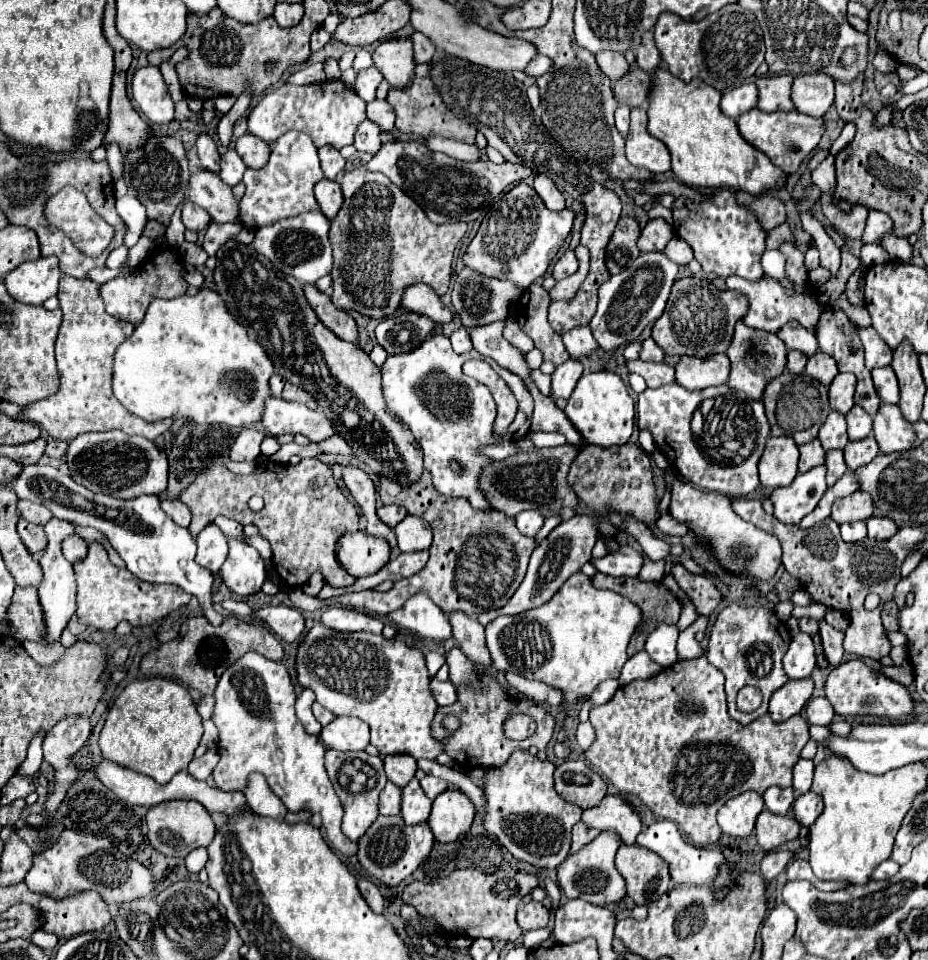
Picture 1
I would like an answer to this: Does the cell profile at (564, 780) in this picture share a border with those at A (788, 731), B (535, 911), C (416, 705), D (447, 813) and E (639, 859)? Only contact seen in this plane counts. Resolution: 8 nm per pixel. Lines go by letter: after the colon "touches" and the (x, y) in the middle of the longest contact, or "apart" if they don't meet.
A: touches (595, 770)
B: apart
C: apart
D: apart
E: apart

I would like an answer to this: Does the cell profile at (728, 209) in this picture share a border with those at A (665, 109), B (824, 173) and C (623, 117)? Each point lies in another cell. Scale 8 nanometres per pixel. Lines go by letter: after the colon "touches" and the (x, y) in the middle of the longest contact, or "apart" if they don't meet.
A: touches (721, 189)
B: apart
C: apart

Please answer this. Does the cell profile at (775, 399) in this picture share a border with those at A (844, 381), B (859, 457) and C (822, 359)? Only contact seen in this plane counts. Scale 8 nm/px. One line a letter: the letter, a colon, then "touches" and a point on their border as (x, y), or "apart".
A: touches (828, 394)
B: apart
C: touches (815, 378)

